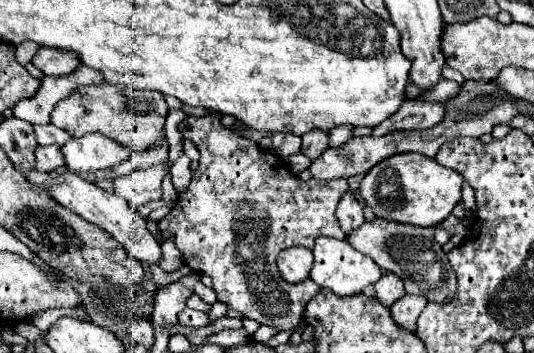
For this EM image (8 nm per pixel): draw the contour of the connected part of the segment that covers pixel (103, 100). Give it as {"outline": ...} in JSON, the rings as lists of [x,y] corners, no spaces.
{"outline":[[[83,85],[75,93],[57,103],[51,113],[51,123],[65,129],[73,137],[83,137],[87,133],[103,133],[109,139],[131,149],[131,153],[145,153],[163,139],[165,117],[169,107],[163,93],[159,91],[137,91],[121,85]]]}

